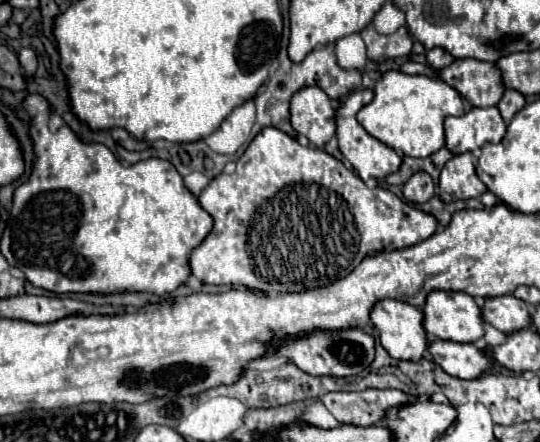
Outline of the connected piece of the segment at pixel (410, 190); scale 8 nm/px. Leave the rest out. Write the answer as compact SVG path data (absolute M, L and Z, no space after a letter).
M426 172L414 174L406 184L404 184L404 198L412 204L422 204L434 196L434 184L432 178Z

